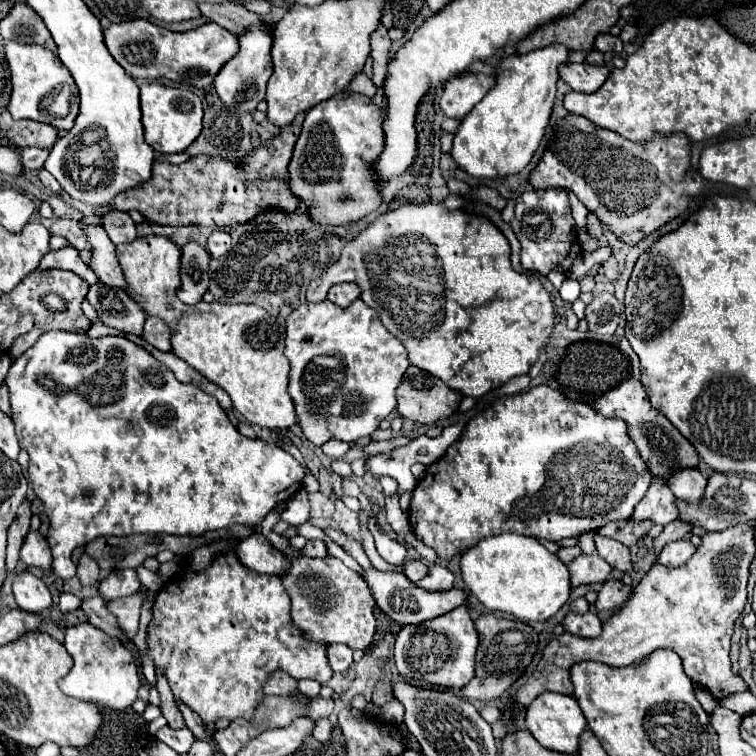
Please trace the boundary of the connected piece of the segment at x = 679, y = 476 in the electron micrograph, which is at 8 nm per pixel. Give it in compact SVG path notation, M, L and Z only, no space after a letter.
M682 468L668 478L668 486L676 498L686 502L698 502L702 500L706 478L700 474L698 468Z

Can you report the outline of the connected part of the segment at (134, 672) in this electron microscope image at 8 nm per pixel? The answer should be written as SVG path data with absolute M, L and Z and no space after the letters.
M86 622L86 624L66 628L64 646L68 654L74 658L74 668L58 684L68 696L96 702L114 710L124 710L134 704L134 700L138 698L138 688L140 688L138 664L132 652L126 650L126 646L118 638L108 636L104 630Z

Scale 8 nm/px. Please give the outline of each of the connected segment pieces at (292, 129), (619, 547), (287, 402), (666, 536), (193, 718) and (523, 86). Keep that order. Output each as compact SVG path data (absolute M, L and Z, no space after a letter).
M306 112L298 114L286 130L280 130L276 138L268 144L252 150L244 156L240 166L224 160L220 156L194 156L184 164L156 162L152 168L152 178L138 188L122 192L116 196L118 210L138 210L146 220L166 226L210 226L226 228L258 216L266 210L282 210L292 214L300 208L300 202L292 196L288 188L288 162L292 158L294 144L302 130Z
M600 534L594 536L594 544L596 544L596 552L598 552L612 568L616 568L616 570L620 570L620 572L628 572L628 570L632 568L630 550L628 550L624 544L620 544L620 542L612 540L612 538L600 536Z
M212 302L210 312L182 316L172 330L172 352L224 388L250 424L286 430L296 424L296 408L288 394L290 364L284 358L284 336L286 320L274 318L260 306Z
M674 520L674 522L666 524L664 530L662 530L662 534L660 534L658 538L654 538L654 554L656 554L656 558L658 558L660 550L662 550L668 542L672 542L672 540L680 540L680 538L686 538L690 528L692 528L692 526L686 524L686 522L682 522L682 520Z
M176 700L176 704L178 704L178 708L180 708L180 712L182 712L184 720L186 720L186 726L188 726L188 728L194 732L194 736L196 736L196 738L206 736L206 734L204 734L202 720L198 718L198 714L196 714L196 712L192 712L192 710L190 710L190 706L186 706L184 702L178 702L178 700Z
M550 44L500 60L494 88L466 114L454 136L452 158L462 170L476 178L498 178L516 174L530 162L552 114L558 66L568 64L568 54L568 46Z

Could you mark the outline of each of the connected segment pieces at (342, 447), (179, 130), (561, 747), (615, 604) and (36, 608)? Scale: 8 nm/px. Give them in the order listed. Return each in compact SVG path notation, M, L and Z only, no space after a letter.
M328 440L326 444L322 444L322 452L330 458L342 458L348 450L350 450L350 444L340 440Z
M142 82L140 106L142 106L142 124L146 142L160 154L184 152L202 132L202 102L190 90L170 88L160 82Z
M544 692L532 702L532 706L528 706L526 726L544 748L554 752L578 754L578 740L580 734L586 730L586 716L582 714L576 698L566 694L556 694L556 692Z
M606 580L598 592L596 608L598 610L616 610L628 600L630 592L632 592L630 586L622 584L620 580Z
M28 570L18 572L12 584L12 592L16 598L18 608L32 612L32 614L48 614L52 596L42 578L32 576Z

